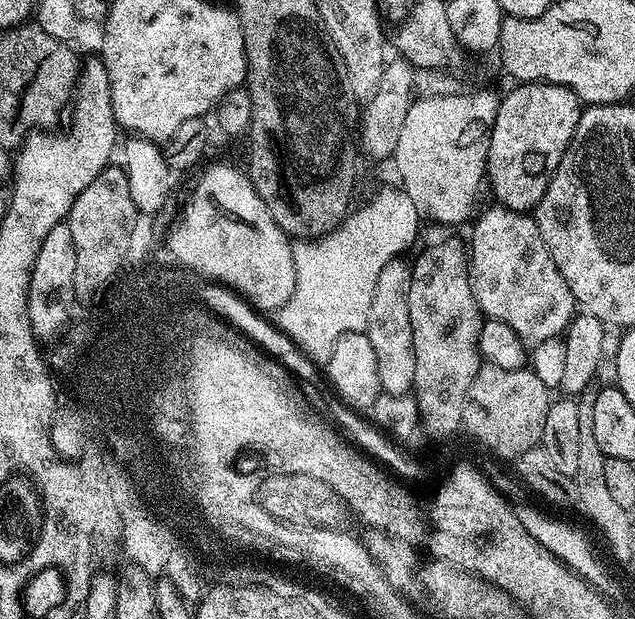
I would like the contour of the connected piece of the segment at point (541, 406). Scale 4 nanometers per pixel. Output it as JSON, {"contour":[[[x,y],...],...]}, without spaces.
{"contour":[[[481,365],[474,376],[474,384],[470,384],[468,399],[464,405],[463,429],[468,429],[472,438],[477,438],[488,450],[493,450],[500,458],[515,460],[522,456],[522,452],[530,452],[530,448],[541,445],[546,428],[546,412],[550,401],[550,388],[538,380],[531,368],[511,370],[497,366]]]}

